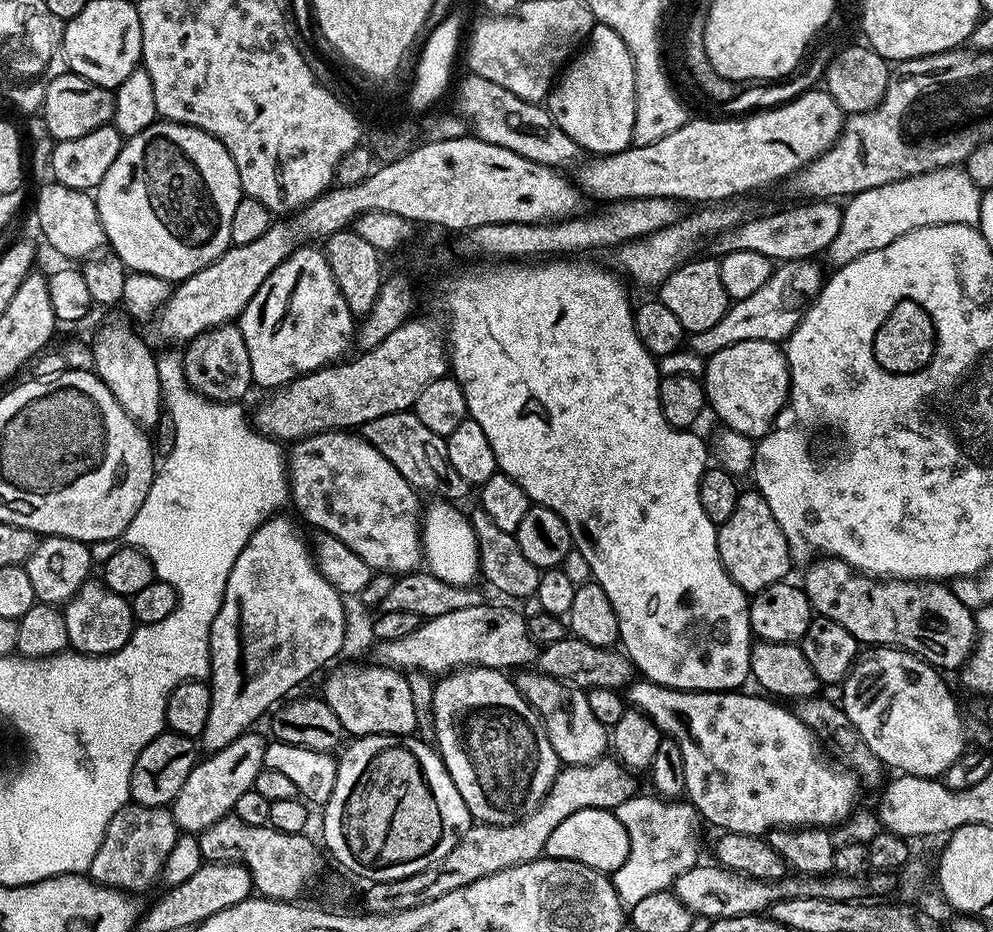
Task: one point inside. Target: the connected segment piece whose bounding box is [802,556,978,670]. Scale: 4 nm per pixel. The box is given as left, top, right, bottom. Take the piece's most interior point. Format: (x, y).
(924, 617)

